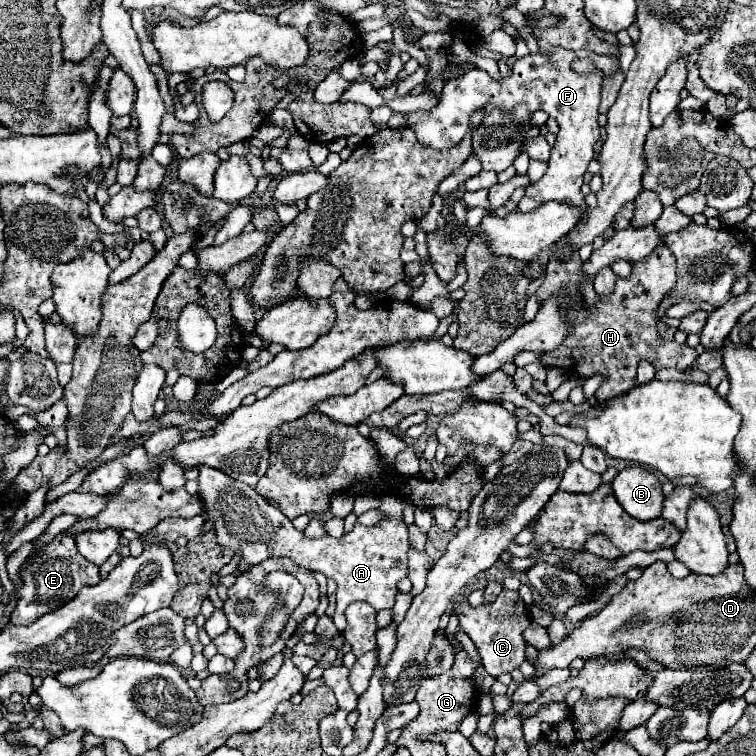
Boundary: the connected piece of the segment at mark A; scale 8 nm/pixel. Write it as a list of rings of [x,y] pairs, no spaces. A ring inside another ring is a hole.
[[[200,465],[198,471],[198,495],[204,505],[204,519],[208,523],[212,521],[216,545],[240,553],[240,571],[270,557],[290,557],[294,563],[304,565],[310,571],[322,571],[328,579],[338,583],[334,625],[340,631],[346,629],[344,611],[354,601],[364,601],[376,611],[390,609],[394,605],[394,595],[398,591],[396,583],[408,573],[408,527],[403,521],[402,498],[399,495],[385,494],[381,497],[389,500],[389,507],[384,507],[384,513],[393,515],[394,512],[394,517],[388,516],[388,519],[382,519],[370,527],[356,523],[354,529],[342,537],[324,535],[320,539],[310,539],[298,531],[288,517],[282,517],[278,507],[260,497],[254,487],[242,481],[234,481],[222,471],[206,465]],[[395,507],[398,507],[398,514]]]

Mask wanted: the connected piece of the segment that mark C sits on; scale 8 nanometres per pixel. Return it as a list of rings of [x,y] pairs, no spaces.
[[[502,589],[494,603],[484,603],[480,607],[470,607],[468,601],[458,601],[454,603],[454,613],[460,619],[464,633],[474,641],[486,673],[490,673],[492,677],[512,673],[522,665],[522,661],[526,661],[526,639],[522,633],[530,625],[530,613],[518,591]]]

